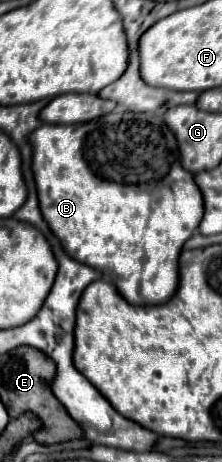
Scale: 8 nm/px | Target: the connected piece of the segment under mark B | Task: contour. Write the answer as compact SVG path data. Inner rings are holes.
M111 112L107 116L95 118L87 124L67 124L67 126L57 126L57 124L43 124L41 128L37 128L31 136L31 146L33 146L33 174L35 174L35 182L37 182L37 194L39 194L39 204L41 208L45 206L45 220L49 224L49 228L53 230L53 234L61 240L65 252L87 264L91 268L97 268L99 272L105 272L107 278L113 280L113 284L119 288L121 296L137 306L143 304L163 304L167 302L179 286L179 254L183 244L191 238L191 234L195 232L195 228L199 226L201 218L203 218L203 196L199 186L193 180L193 174L187 172L185 168L181 168L179 162L179 150L177 150L177 140L173 136L173 132L165 126L161 116L155 114L133 114L133 112Z

